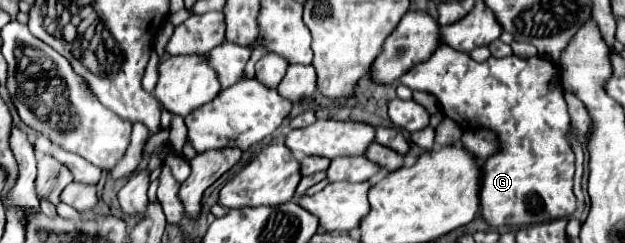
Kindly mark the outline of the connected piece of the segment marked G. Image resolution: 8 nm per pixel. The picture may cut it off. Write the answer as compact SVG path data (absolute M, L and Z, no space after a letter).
M439 46L433 56L429 60L425 60L423 64L417 64L413 66L407 74L401 76L401 84L409 86L411 90L423 90L423 92L431 92L441 108L443 108L443 114L453 118L457 124L465 126L465 128L471 128L471 126L477 126L477 128L487 128L491 132L495 132L497 140L499 140L499 152L489 156L483 164L481 164L481 186L479 186L479 202L481 202L481 218L489 224L489 226L529 226L529 224L541 224L541 222L549 222L549 220L557 220L557 218L565 218L565 216L571 216L575 212L575 196L573 196L573 168L575 168L575 156L571 152L571 146L565 138L567 134L567 128L569 128L569 114L567 114L567 104L565 104L565 98L563 98L563 92L561 92L561 86L559 86L559 68L557 64L541 58L541 56L535 56L535 58L519 58L519 56L507 56L507 58L489 58L485 62L475 62L469 54L465 52L457 52L449 46Z

